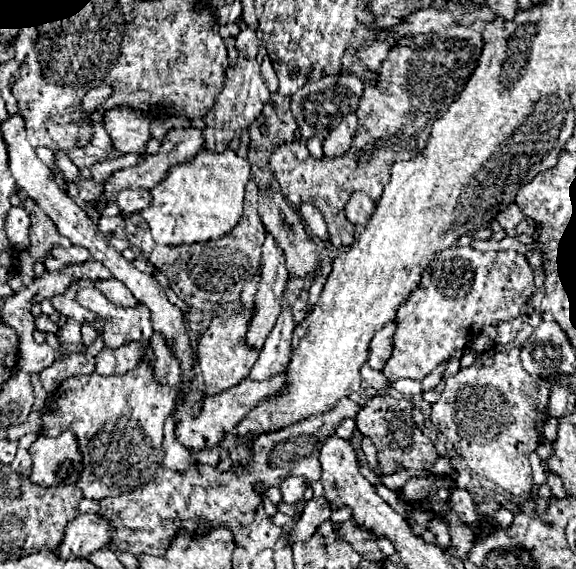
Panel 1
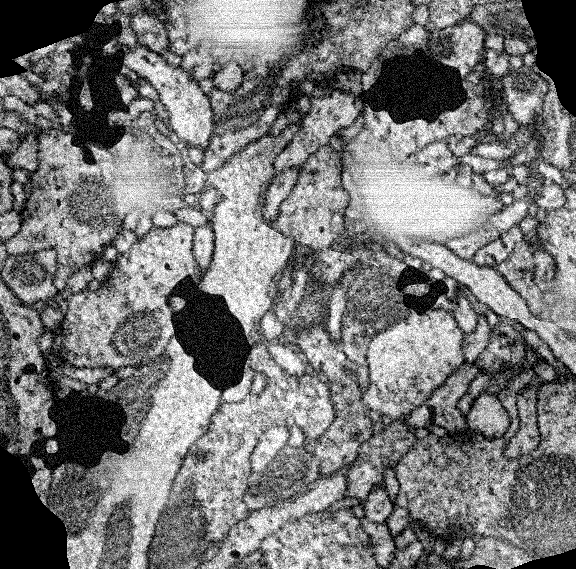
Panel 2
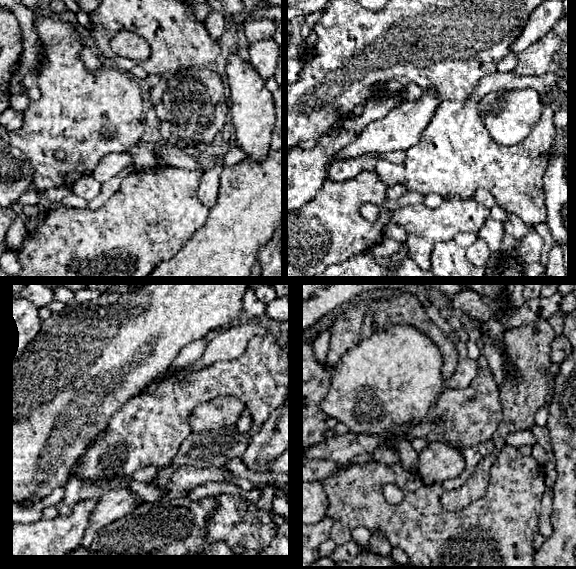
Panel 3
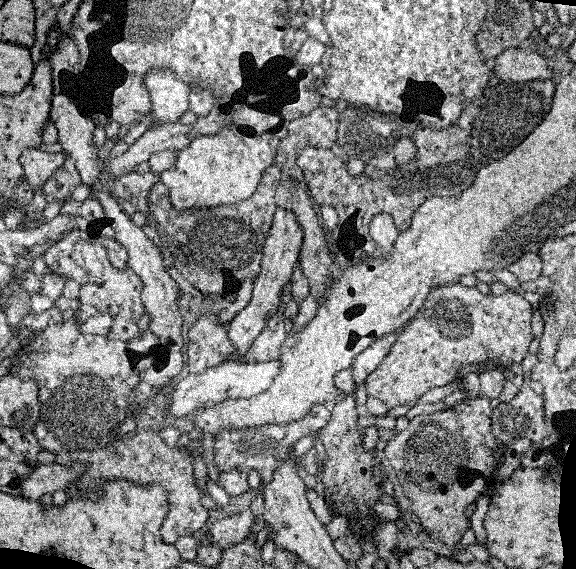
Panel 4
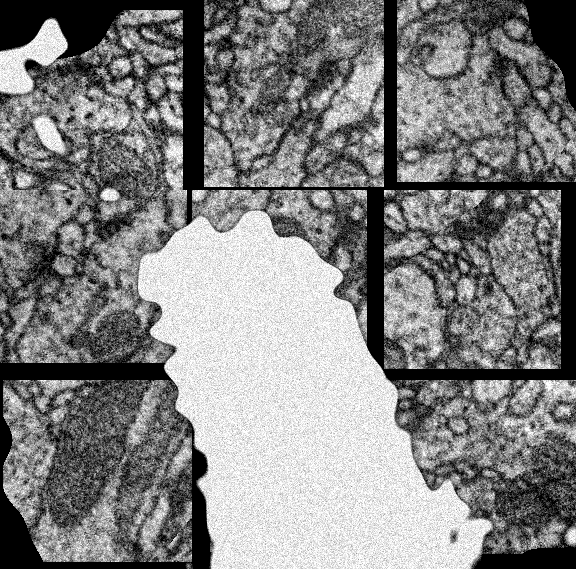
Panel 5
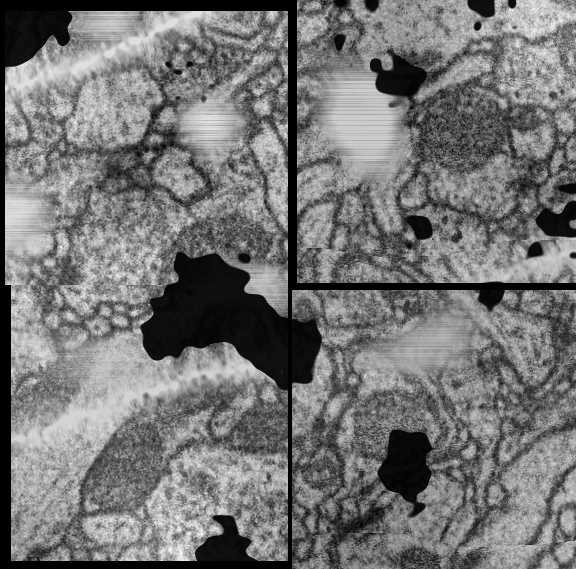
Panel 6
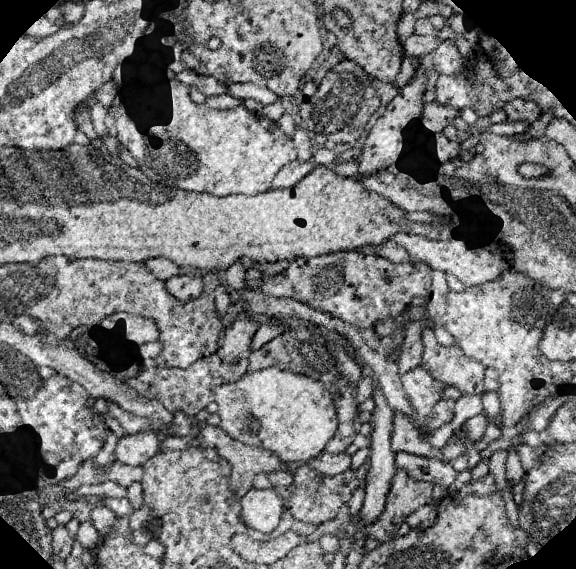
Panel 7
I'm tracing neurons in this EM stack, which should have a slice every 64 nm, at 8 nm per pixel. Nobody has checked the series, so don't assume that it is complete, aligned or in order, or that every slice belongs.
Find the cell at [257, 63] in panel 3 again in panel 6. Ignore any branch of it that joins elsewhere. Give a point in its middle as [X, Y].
[305, 29]

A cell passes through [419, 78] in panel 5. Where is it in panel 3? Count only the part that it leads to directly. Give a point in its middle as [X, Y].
[456, 157]

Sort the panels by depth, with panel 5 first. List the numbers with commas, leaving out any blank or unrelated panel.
5, 3, 7, 2, 1, 4, 6

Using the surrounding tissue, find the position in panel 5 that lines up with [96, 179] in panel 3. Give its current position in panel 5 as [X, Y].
[67, 256]

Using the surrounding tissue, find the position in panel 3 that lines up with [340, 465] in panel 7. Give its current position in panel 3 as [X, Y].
[466, 373]

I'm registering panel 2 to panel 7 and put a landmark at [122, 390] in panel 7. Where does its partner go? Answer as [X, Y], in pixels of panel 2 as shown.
[318, 487]

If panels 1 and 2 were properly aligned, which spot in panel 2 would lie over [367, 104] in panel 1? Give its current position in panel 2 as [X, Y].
[241, 484]

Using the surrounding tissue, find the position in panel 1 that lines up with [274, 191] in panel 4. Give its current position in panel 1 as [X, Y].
[257, 207]

